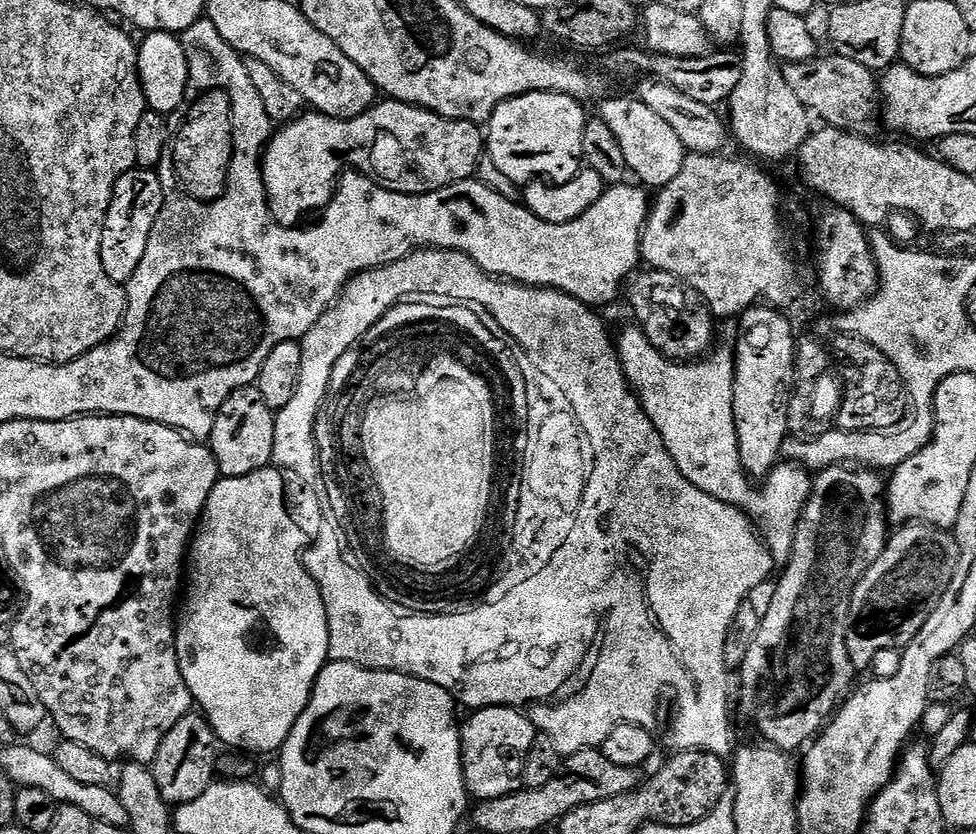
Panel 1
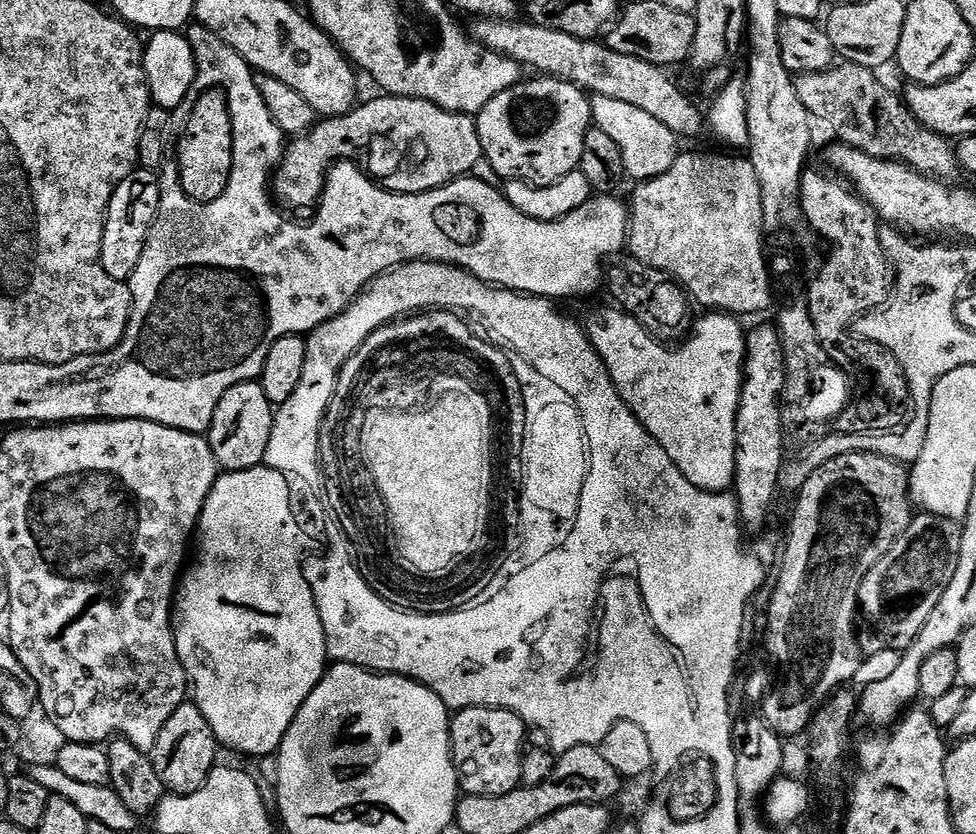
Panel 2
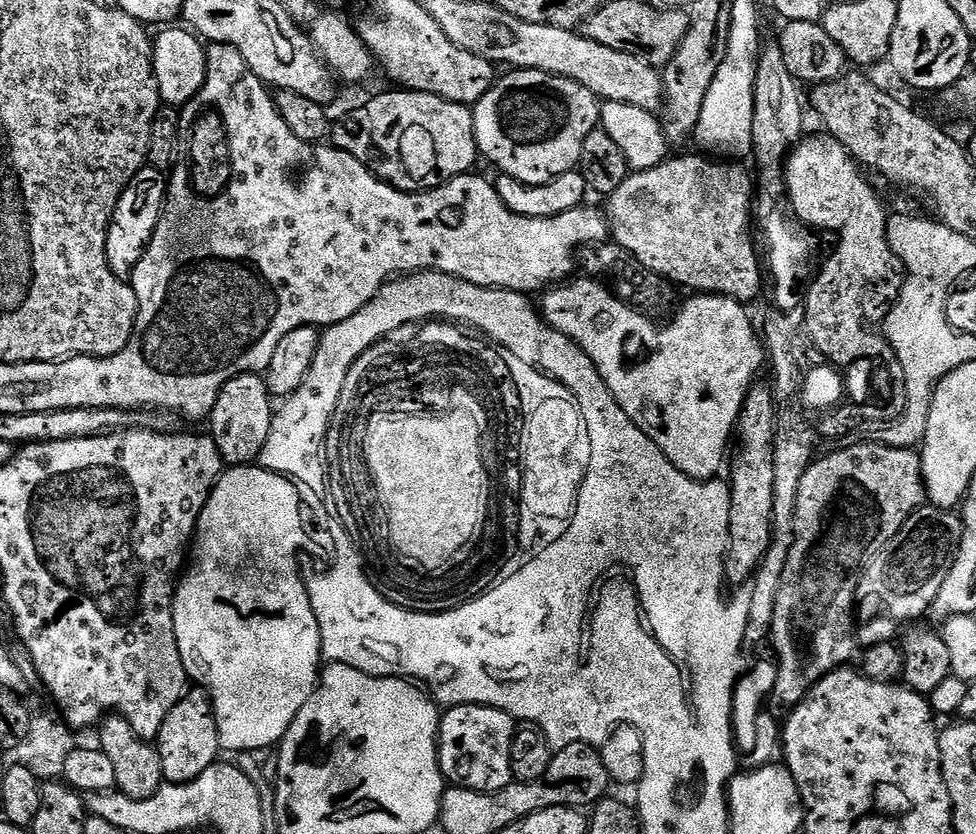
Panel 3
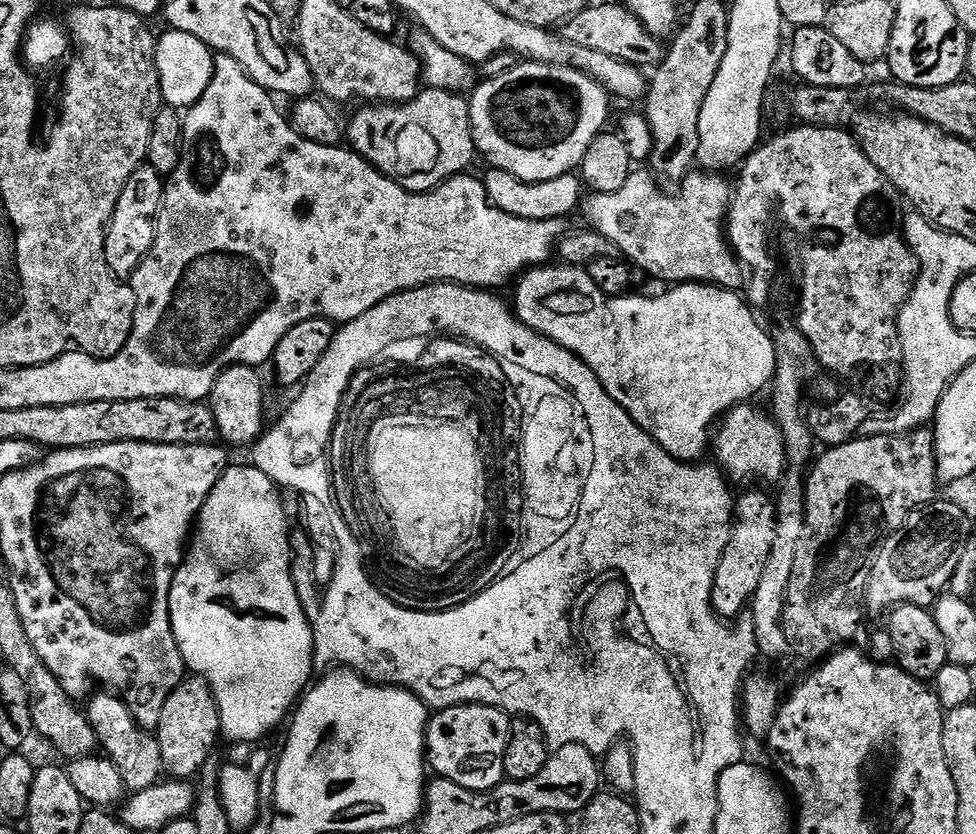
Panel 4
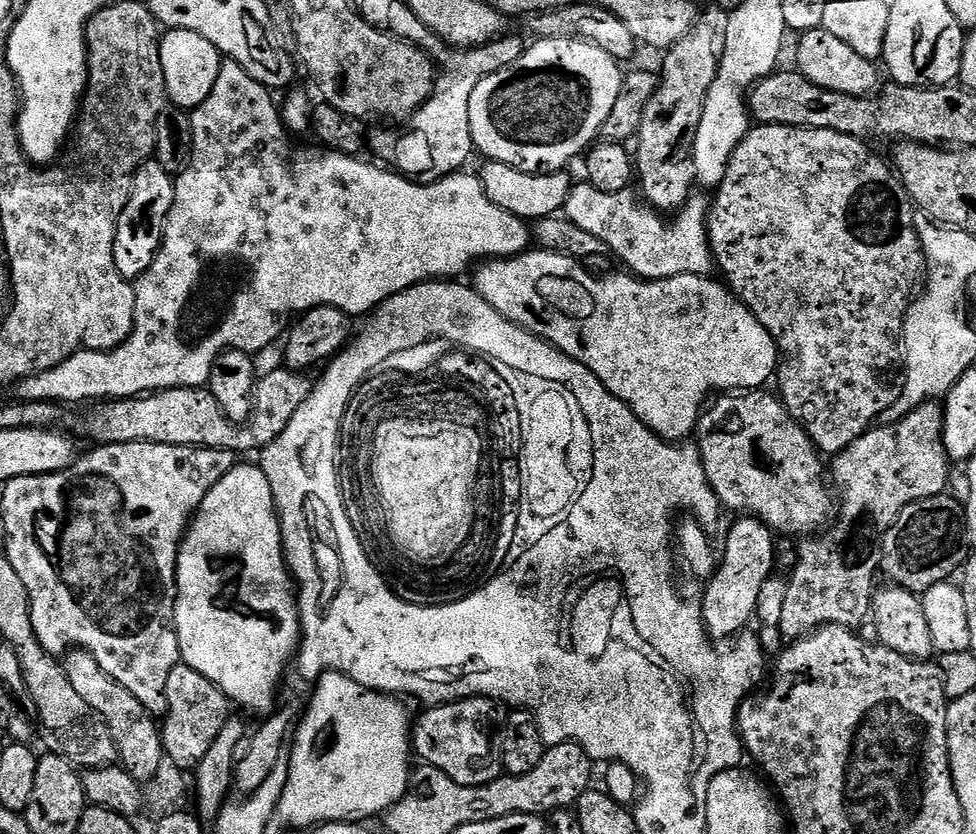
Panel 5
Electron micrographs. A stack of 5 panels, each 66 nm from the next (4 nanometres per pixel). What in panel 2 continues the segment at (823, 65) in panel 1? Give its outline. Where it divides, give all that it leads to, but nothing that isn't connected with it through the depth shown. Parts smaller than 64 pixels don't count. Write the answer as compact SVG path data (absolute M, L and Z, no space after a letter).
M847 62L833 63L831 68L795 77L796 89L809 116L832 127L841 144L862 150L879 160L899 160L923 176L951 181L958 172L956 150L949 137L922 126L903 99L900 100L879 80L871 68Z

